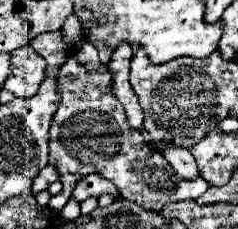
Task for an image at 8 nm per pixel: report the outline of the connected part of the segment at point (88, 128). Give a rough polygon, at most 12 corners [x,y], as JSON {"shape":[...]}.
{"shape":[[58,70],[48,164],[70,200],[92,172],[154,212],[196,200],[202,176],[180,180],[128,126],[112,74]]}

